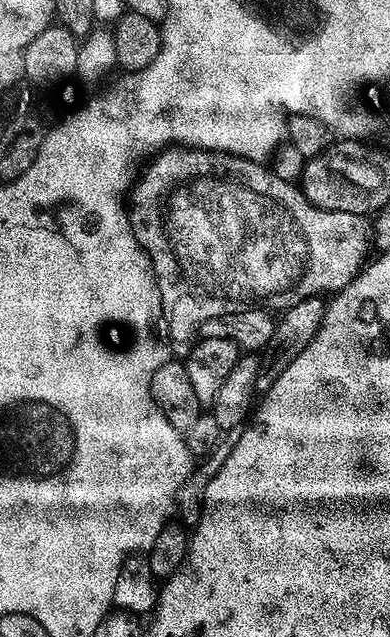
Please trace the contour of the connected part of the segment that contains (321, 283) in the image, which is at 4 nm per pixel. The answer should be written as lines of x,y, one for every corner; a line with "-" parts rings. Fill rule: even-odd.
176,145
160,151
146,164
146,167
147,172
144,175
142,172
141,178
134,184
133,190
130,192
129,214
137,241
143,247
146,255
151,258
151,267
155,271
155,280
161,293
166,334
176,344
178,344
177,342
188,342
187,344
190,344
196,338
198,324
222,315
237,313
238,311
250,311
260,305
267,309
276,309
275,307
286,309
306,299
326,296
326,291
338,293
358,277
361,268
368,262
369,256
372,254
370,251
373,250
373,223
368,216
358,215
357,213
326,211
317,205
313,205
303,196
302,190
296,184
281,181
281,177
277,177
274,170
267,168
266,171
263,168
266,166
262,162
242,159
222,151
200,151

